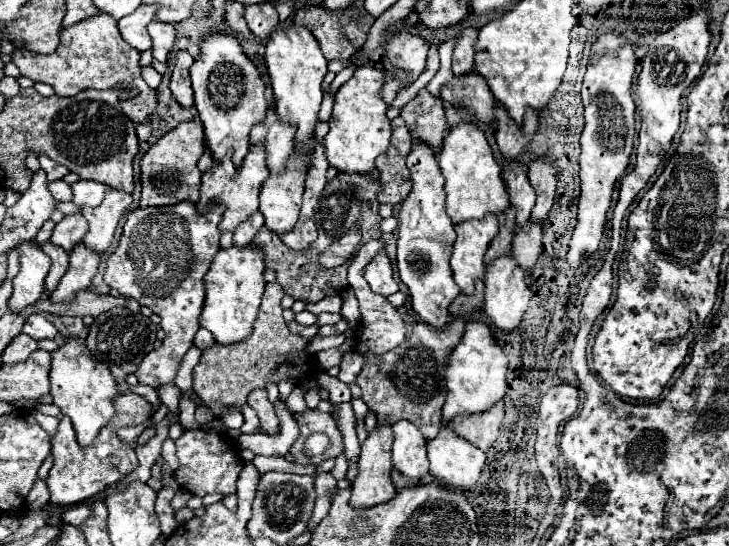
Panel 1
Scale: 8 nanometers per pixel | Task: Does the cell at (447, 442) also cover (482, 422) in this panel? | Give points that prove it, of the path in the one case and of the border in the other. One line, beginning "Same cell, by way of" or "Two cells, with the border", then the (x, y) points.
Two cells, with the border (451, 420), (451, 432), (456, 432), (460, 437), (463, 437), (466, 441), (476, 445), (476, 447), (485, 452)

